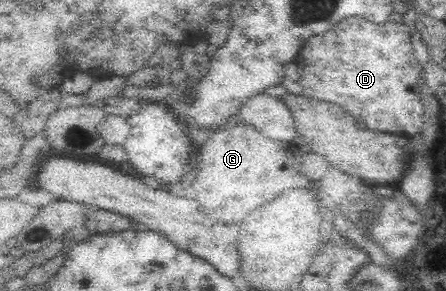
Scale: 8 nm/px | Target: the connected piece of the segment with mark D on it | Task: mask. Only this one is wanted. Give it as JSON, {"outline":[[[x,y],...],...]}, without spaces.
{"outline":[[[363,17],[343,18],[329,32],[307,40],[295,64],[299,66],[301,82],[309,96],[343,106],[351,116],[361,120],[365,128],[393,134],[417,134],[421,130],[423,104],[415,90],[424,84],[422,64],[416,59],[411,32],[398,18],[385,24],[371,24]]]}

